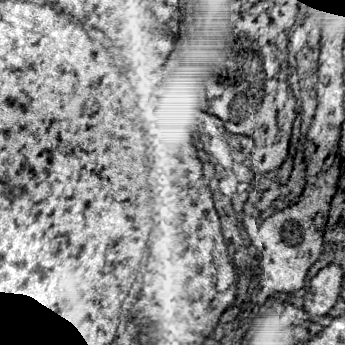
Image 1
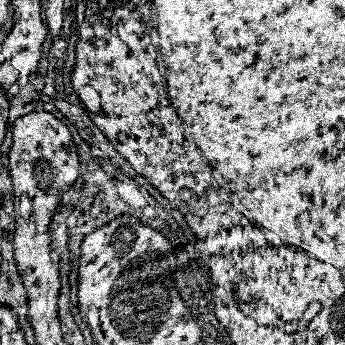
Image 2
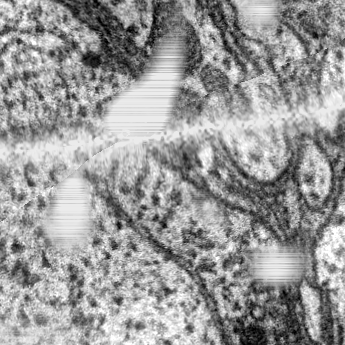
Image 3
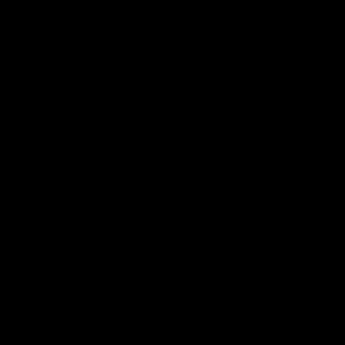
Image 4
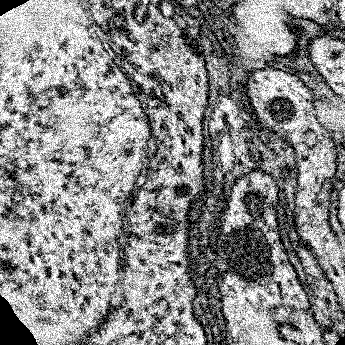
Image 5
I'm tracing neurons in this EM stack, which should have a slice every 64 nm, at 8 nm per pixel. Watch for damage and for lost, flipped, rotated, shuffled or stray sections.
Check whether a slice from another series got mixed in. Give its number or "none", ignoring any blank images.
none

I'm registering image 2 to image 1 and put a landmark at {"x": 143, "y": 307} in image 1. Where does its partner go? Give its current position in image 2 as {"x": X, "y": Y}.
{"x": 138, "y": 18}

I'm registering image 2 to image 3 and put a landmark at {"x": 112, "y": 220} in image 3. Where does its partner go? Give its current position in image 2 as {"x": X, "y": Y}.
{"x": 216, "y": 154}

